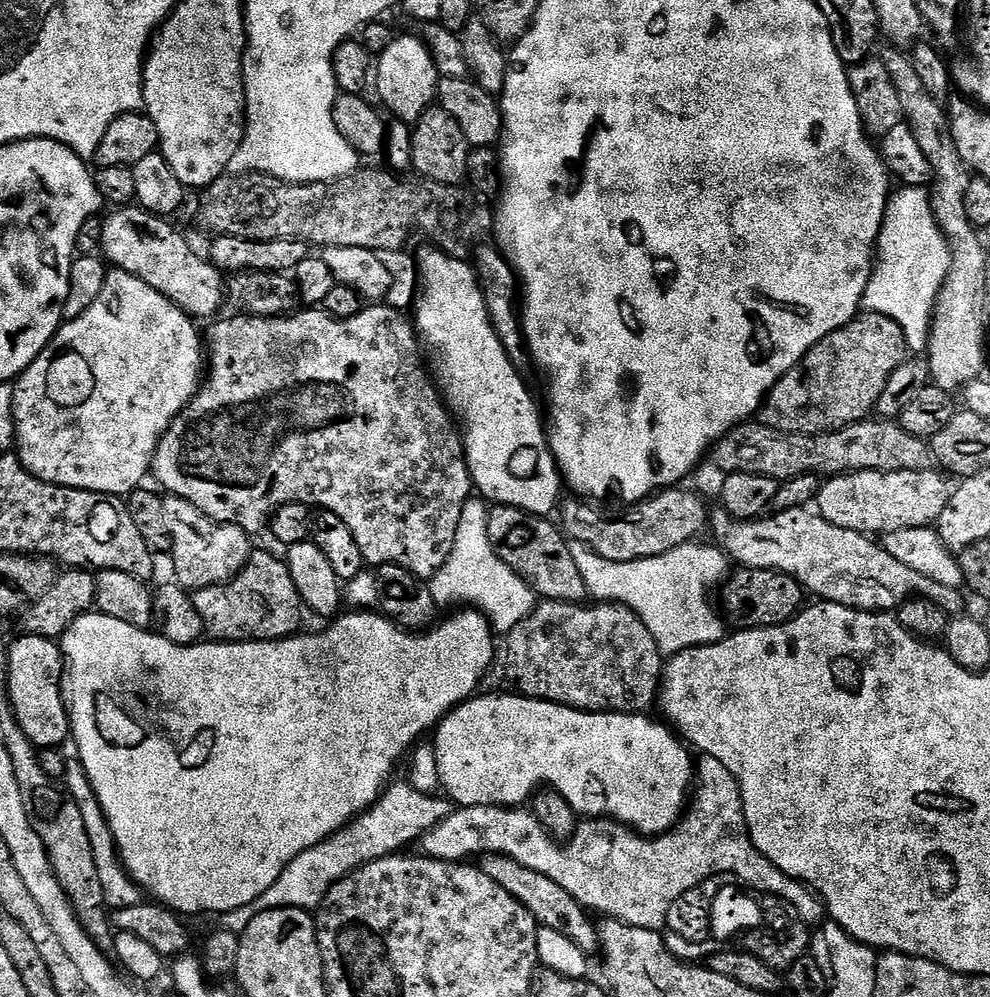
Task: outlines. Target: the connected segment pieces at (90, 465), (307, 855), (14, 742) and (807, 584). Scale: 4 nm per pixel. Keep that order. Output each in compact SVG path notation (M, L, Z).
M120 278L120 281L111 288L105 286L97 292L92 304L78 318L61 323L56 335L34 358L34 362L20 373L14 381L12 413L15 416L15 443L21 465L36 479L44 481L47 485L56 485L60 488L76 489L79 492L99 492L112 494L124 484L124 467L136 448L136 439L144 432L144 427L151 420L171 421L173 416L184 411L193 391L192 384L199 383L202 376L202 336L196 333L193 317L187 316L175 304L171 304L164 296L150 288L145 288L139 281L131 278Z
M413 790L405 791L385 791L367 811L345 824L339 831L308 847L304 852L296 853L252 903L243 904L241 908L236 908L223 917L223 927L243 930L256 913L267 912L269 908L311 909L311 904L319 905L328 888L343 876L350 875L364 864L381 860L384 856L405 849L402 847L410 840L417 841L427 829L440 823L448 815L450 808L443 799L440 801L439 798Z
M9 722L4 728L5 736L2 742L12 755L12 765L16 771L17 782L25 793L33 792L36 795L36 808L34 804L34 816L38 821L40 837L48 847L49 858L53 864L55 874L61 882L62 888L68 895L76 913L76 919L84 928L84 931L97 942L111 941L114 936L109 917L104 912L106 901L103 890L100 889L99 880L96 877L95 862L92 860L91 846L88 844L87 832L80 819L79 810L72 800L59 796L48 785L48 776L40 769L36 761L37 749L29 744L23 732L19 731L15 723Z
M796 508L751 522L727 522L717 530L716 536L725 554L740 564L736 566L757 572L777 572L795 580L805 593L813 592L832 606L876 614L879 608L895 609L909 595L907 586L896 580L898 567L893 561L876 552L863 552L852 541L855 539L845 533L800 515L804 514Z

